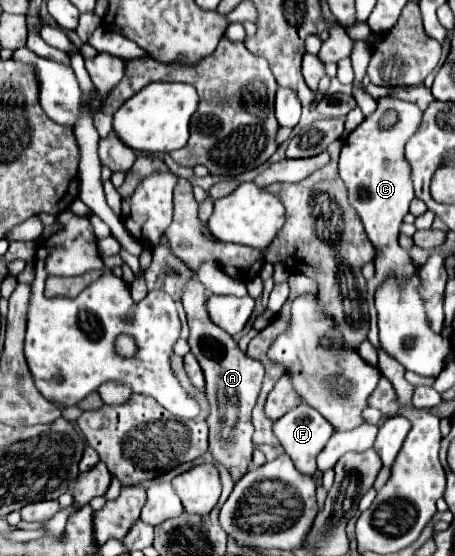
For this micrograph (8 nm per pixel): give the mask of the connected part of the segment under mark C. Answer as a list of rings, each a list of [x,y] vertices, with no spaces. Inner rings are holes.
[[[385,95],[377,101],[377,111],[349,133],[345,139],[345,145],[339,155],[339,175],[347,185],[349,203],[359,213],[365,233],[369,235],[371,243],[379,249],[377,261],[375,261],[375,277],[367,281],[367,302],[374,304],[377,289],[389,279],[401,279],[407,281],[413,277],[415,267],[407,251],[403,251],[397,243],[399,227],[403,223],[403,217],[409,213],[409,203],[413,201],[413,179],[411,179],[411,165],[405,159],[405,143],[417,133],[423,121],[423,111],[413,101],[397,99],[395,95]],[[385,111],[397,111],[399,123],[389,131],[379,131],[377,123],[383,117]]]

